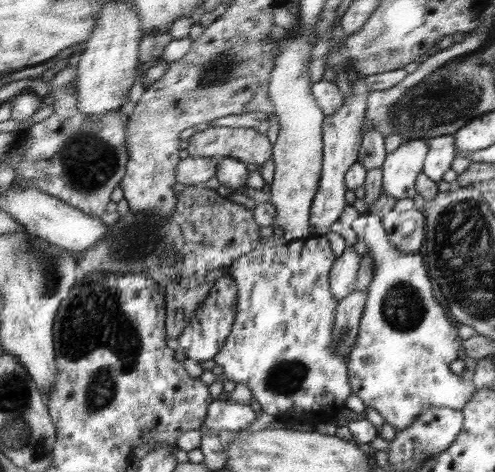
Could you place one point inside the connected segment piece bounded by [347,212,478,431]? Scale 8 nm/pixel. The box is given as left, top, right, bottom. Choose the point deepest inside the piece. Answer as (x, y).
(399, 366)

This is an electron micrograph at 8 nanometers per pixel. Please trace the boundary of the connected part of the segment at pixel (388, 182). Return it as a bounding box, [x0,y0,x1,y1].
[381,139,428,200]

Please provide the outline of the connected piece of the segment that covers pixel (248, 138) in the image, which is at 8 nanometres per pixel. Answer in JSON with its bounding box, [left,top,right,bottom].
[187,127,272,166]

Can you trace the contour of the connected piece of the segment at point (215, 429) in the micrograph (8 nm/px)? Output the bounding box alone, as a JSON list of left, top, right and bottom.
[202,398,258,434]

